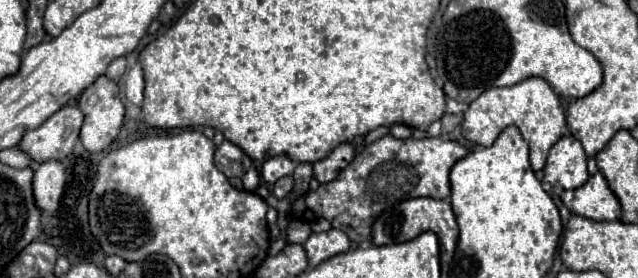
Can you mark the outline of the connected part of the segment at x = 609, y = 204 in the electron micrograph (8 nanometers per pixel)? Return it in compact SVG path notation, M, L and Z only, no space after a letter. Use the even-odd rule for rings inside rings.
M602 173L592 175L582 187L562 193L564 205L574 213L594 221L616 221L622 217L618 197L608 187Z

